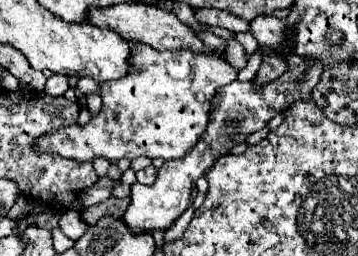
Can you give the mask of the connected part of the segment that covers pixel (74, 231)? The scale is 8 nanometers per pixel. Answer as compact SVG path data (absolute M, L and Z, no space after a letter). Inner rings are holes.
M68 210L60 216L58 225L62 228L62 232L72 240L78 240L88 225L80 220L80 212L78 210Z

